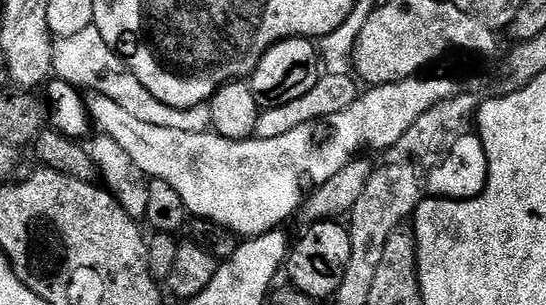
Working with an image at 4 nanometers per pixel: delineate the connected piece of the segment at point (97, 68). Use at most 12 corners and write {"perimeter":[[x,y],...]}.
{"perimeter":[[95,25],[53,40],[52,72],[142,123],[212,129],[205,104],[154,99]]}

